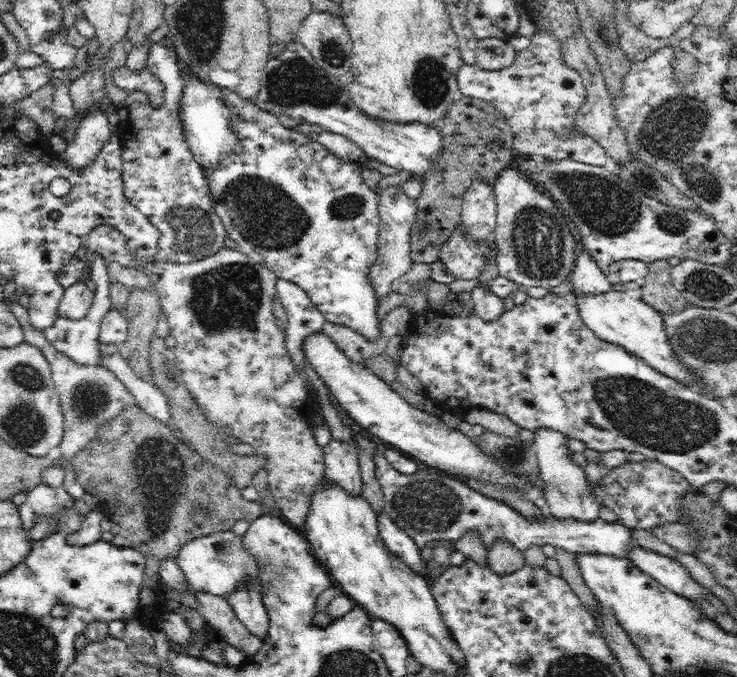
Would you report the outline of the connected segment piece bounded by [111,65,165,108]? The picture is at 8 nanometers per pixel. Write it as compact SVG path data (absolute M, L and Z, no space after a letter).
M124 65L113 72L111 80L120 89L128 92L140 91L146 94L153 108L160 108L164 104L164 84L161 84L158 77L154 77L154 74L147 69L134 72Z

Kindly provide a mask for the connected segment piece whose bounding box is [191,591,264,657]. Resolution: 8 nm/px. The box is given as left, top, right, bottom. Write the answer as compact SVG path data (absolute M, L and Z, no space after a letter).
M200 591L191 593L196 595L198 613L206 619L208 625L222 632L222 637L226 637L230 646L244 651L248 657L260 650L264 640L244 627L227 598Z

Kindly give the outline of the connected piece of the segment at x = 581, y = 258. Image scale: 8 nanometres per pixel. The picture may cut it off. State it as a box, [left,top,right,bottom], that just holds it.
[570,244,613,294]

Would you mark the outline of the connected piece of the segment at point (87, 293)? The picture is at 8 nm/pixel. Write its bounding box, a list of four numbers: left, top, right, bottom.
[57,281,95,321]

